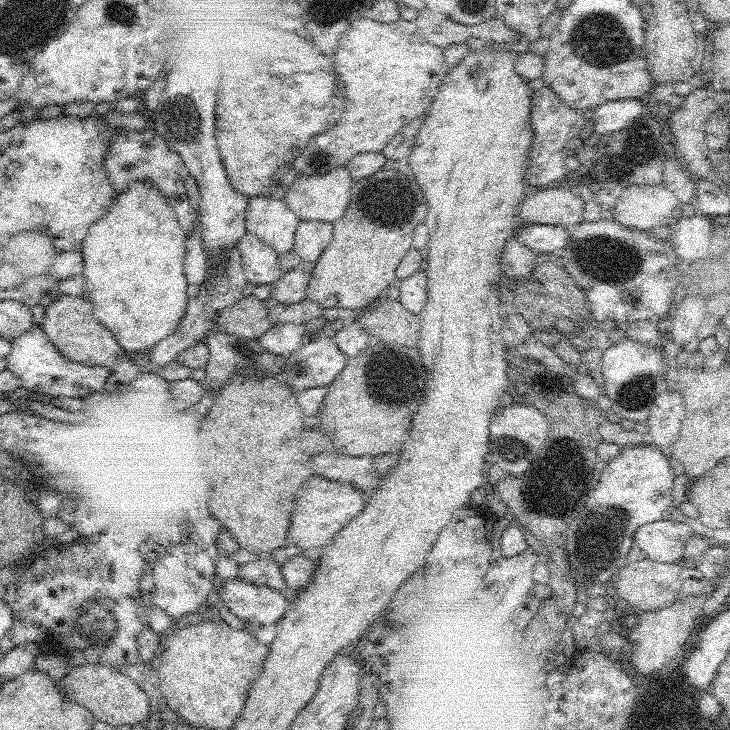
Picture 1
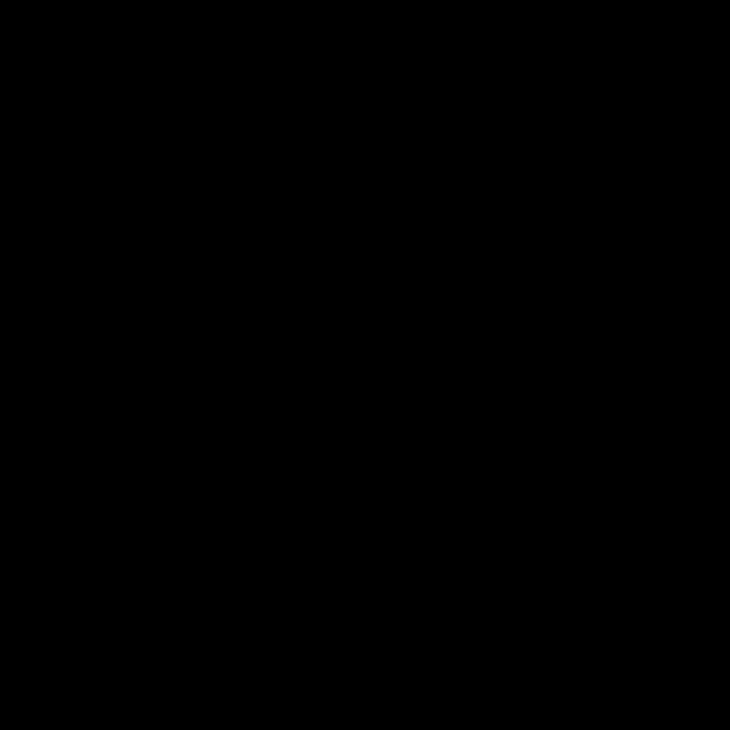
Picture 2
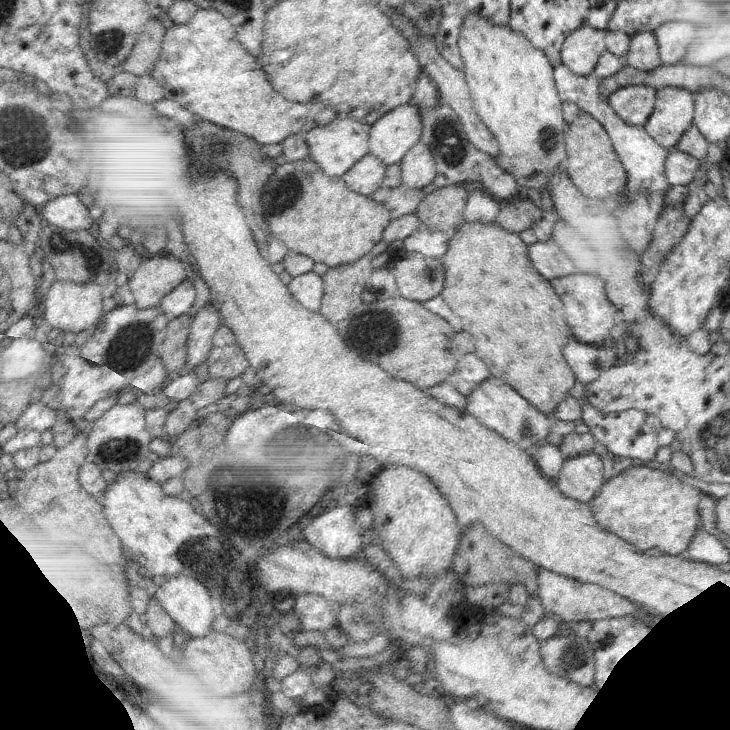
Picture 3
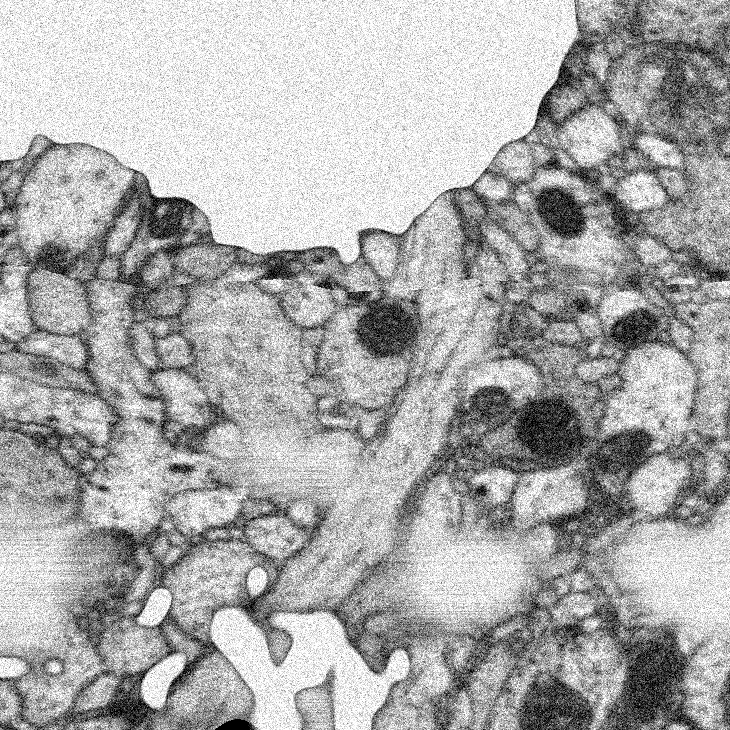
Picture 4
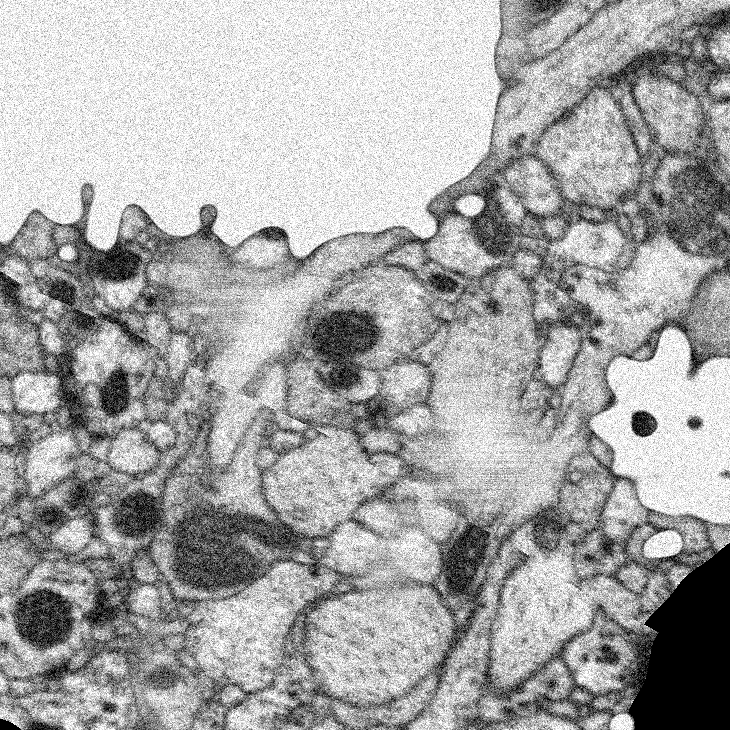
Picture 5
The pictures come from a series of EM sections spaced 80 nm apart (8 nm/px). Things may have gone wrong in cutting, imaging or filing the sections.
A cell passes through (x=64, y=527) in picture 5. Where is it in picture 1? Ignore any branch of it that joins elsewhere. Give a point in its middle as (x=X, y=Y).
(x=612, y=118)

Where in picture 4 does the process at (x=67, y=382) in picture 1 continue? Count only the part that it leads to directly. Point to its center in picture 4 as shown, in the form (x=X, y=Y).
(x=7, y=310)

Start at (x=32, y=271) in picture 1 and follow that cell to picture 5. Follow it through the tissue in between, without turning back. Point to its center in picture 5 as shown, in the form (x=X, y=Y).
(x=611, y=601)

